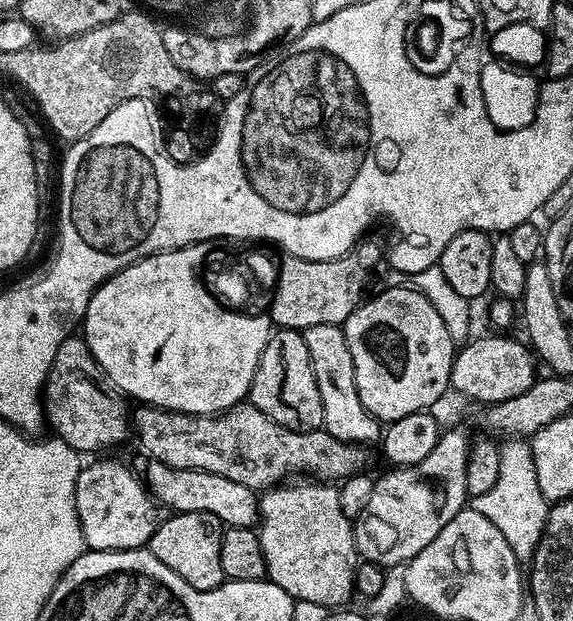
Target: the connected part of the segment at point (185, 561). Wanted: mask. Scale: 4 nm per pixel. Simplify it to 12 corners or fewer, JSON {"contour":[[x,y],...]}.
{"contour":[[173,513],[148,551],[191,587],[224,585],[210,513]]}

